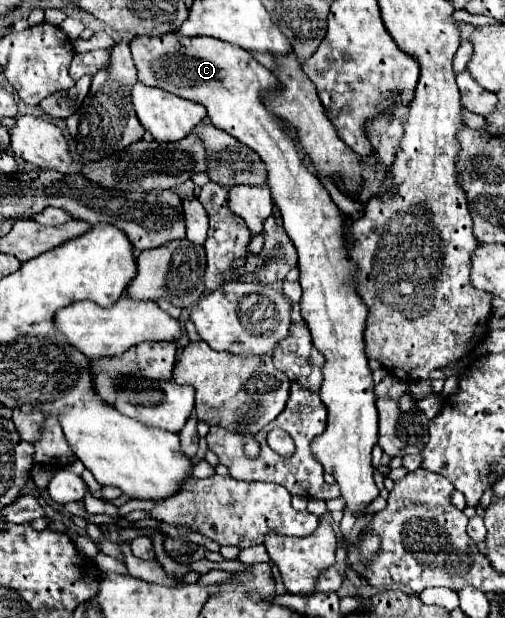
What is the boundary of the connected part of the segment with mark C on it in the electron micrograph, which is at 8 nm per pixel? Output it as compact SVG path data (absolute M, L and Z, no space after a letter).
M176 33L160 37L140 35L130 43L130 51L142 83L204 105L214 127L256 151L266 165L272 199L282 213L284 231L298 253L302 317L310 327L314 345L326 357L320 397L328 407L328 423L324 433L314 439L312 451L324 471L334 475L340 497L356 519L360 561L368 563L380 551L380 539L368 527L370 515L362 513L358 507L368 505L380 493L374 483L372 467L372 447L378 441L378 413L374 405L372 371L364 355L362 339L368 309L356 295L352 283L354 267L348 259L340 211L320 179L306 169L288 123L266 109L264 95L278 87L278 79L248 51L214 37L182 37Z

